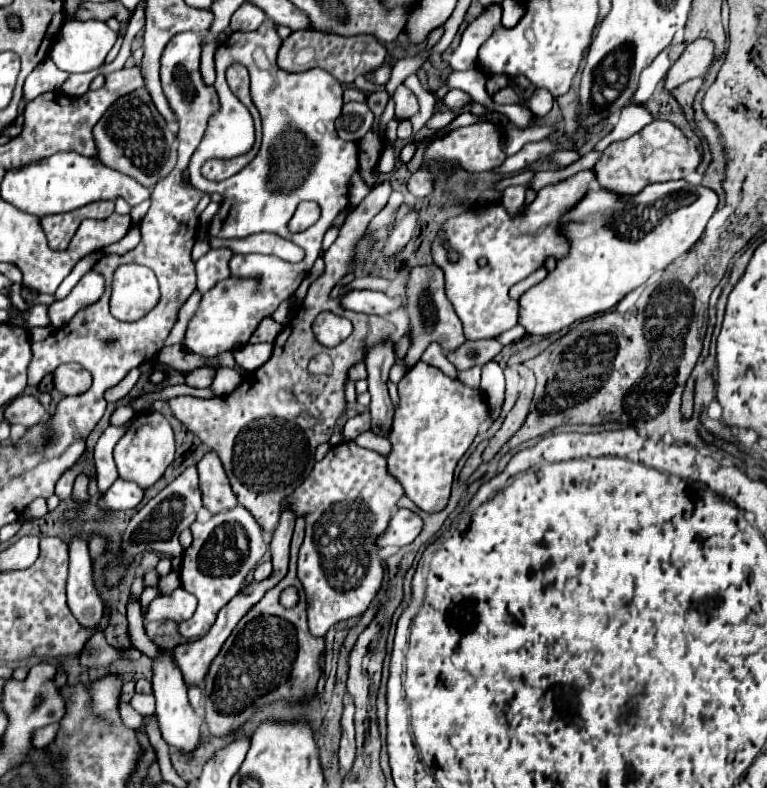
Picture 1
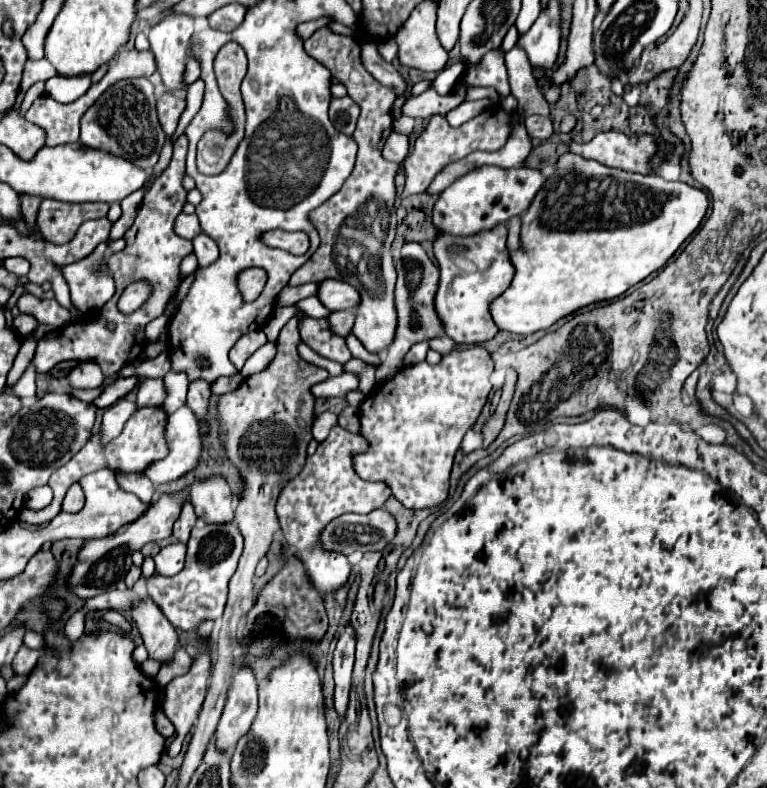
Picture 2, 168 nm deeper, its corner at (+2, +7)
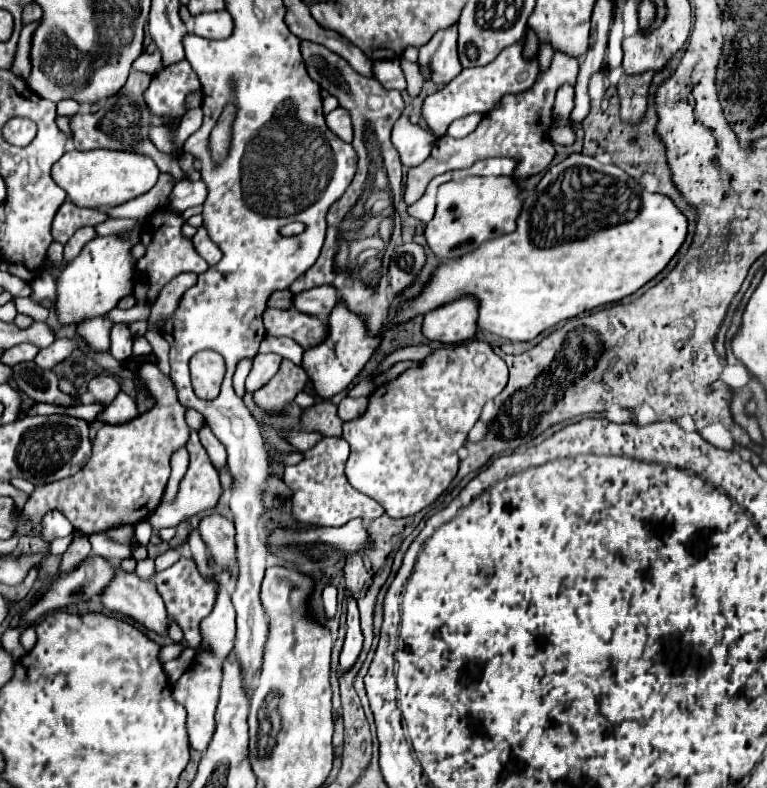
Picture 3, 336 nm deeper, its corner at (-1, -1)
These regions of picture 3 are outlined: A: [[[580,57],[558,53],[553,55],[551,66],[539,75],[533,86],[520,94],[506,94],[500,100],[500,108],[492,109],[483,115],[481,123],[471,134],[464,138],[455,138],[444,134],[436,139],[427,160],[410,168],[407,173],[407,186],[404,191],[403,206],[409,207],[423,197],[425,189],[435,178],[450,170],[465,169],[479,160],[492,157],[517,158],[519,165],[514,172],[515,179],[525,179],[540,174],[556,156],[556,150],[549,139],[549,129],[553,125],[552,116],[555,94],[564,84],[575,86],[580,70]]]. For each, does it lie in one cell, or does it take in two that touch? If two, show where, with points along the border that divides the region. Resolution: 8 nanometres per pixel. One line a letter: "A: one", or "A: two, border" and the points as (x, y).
A: one

